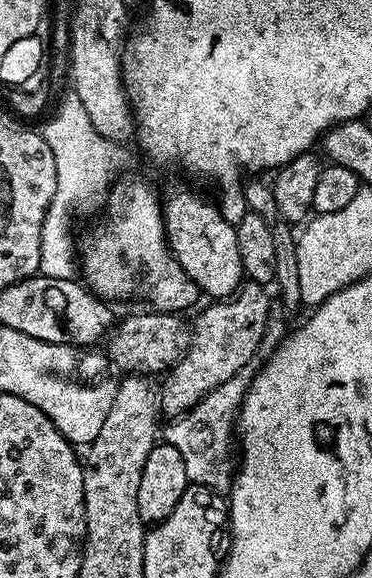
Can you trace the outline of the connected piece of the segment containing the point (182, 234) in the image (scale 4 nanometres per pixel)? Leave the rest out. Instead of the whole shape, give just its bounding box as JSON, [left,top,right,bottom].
[164,189,244,299]

